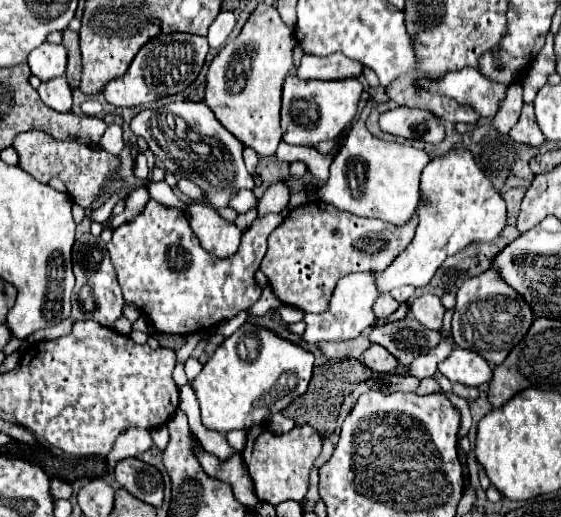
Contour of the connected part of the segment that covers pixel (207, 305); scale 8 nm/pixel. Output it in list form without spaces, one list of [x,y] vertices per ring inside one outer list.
[[[149,200],[139,216],[113,230],[107,248],[125,302],[137,306],[157,332],[185,336],[235,318],[261,298],[255,272],[267,252],[269,234],[281,222],[281,214],[257,216],[243,232],[237,254],[231,258],[215,258],[201,248],[181,208],[167,208]]]

